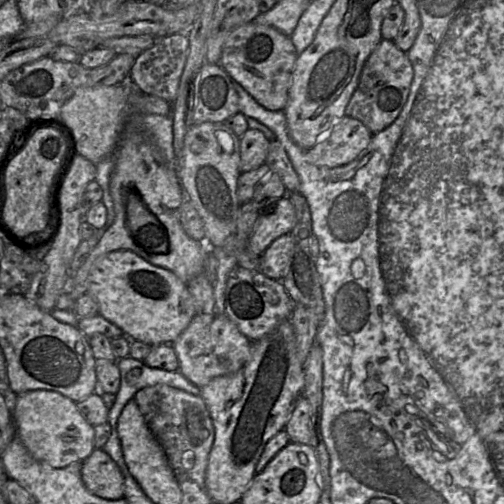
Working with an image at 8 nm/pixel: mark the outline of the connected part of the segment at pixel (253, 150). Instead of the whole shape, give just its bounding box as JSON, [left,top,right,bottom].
[240,129,270,172]

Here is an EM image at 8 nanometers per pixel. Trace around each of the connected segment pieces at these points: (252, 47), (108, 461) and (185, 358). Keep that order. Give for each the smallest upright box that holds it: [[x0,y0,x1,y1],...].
[[219,21,297,111],[81,449,124,500],[171,314,251,388]]

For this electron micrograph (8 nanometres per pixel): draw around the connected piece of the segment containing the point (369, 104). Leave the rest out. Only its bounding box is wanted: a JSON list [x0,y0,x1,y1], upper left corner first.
[345,39,413,134]

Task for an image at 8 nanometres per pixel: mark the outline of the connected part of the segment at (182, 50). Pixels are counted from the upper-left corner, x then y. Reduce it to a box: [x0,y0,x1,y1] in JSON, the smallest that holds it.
[130,34,189,103]

